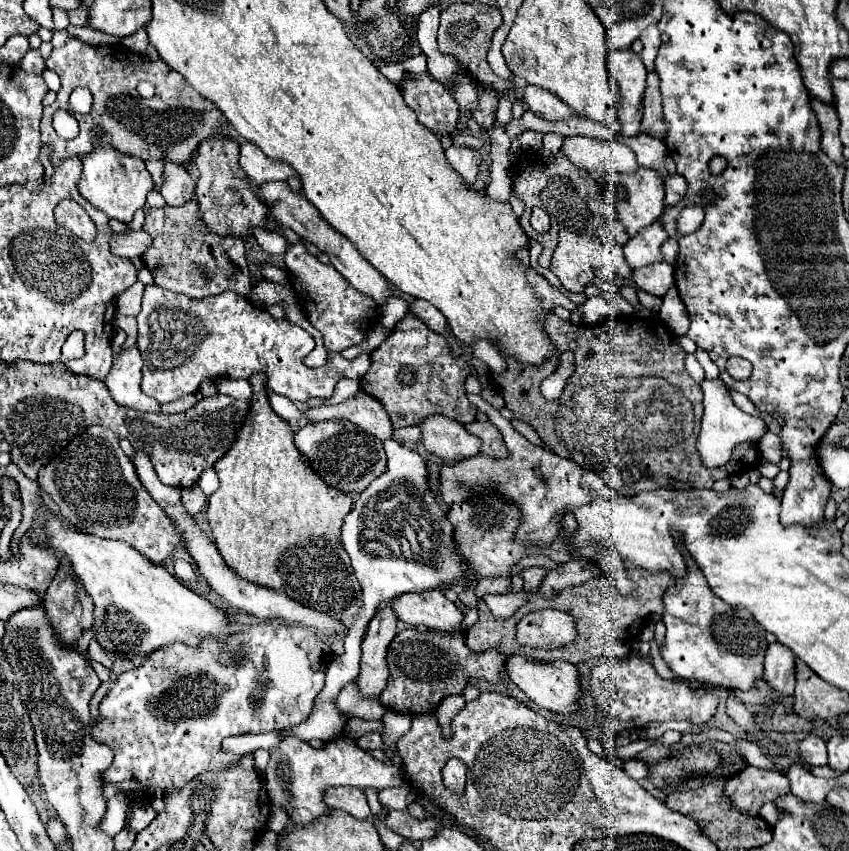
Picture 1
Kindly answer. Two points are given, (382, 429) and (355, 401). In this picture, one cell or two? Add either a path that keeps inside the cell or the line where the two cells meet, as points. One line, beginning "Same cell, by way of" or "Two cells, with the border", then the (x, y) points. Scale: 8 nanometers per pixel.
Same cell, by way of (367, 415)

